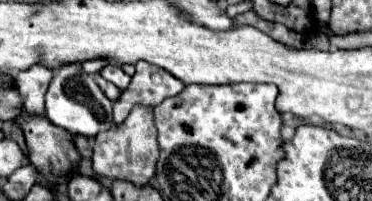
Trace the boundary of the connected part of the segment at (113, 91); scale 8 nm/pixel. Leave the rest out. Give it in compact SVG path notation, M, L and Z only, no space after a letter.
M99 73L95 75L95 81L97 81L97 85L103 89L103 93L107 95L107 99L109 101L115 101L115 99L119 99L119 95L121 95L121 91L113 85L113 83L109 83L109 81L105 81Z

